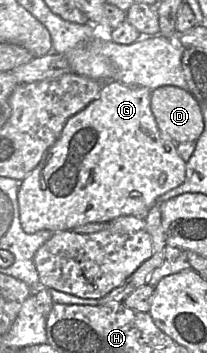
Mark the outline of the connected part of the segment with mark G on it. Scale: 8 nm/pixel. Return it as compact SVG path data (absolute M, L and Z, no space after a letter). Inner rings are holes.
M108 81L96 100L68 120L59 139L20 184L18 204L25 233L72 231L76 227L107 223L121 216L145 219L160 196L185 181L186 162L177 151L178 144L161 133L152 112L151 93L147 87Z

